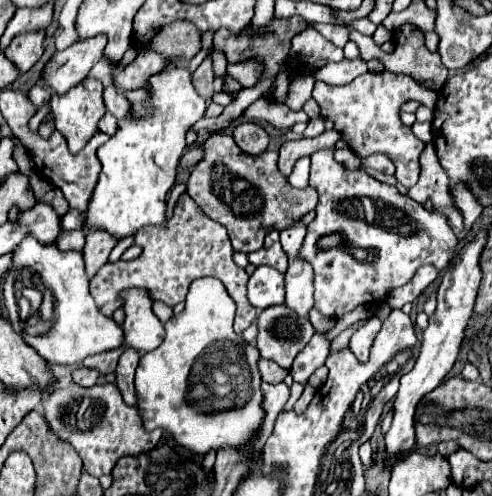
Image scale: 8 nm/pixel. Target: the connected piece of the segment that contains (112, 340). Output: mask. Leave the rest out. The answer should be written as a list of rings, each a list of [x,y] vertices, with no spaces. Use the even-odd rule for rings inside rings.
[[[24,237],[24,241],[14,249],[12,253],[12,267],[4,275],[4,285],[2,285],[2,299],[4,307],[8,311],[8,319],[16,333],[38,351],[40,357],[44,357],[50,365],[78,365],[84,361],[88,355],[104,353],[110,349],[116,349],[124,343],[124,333],[122,327],[110,319],[104,317],[88,289],[88,275],[84,271],[84,255],[82,251],[60,251],[56,241],[44,245],[34,237]],[[18,269],[32,269],[42,277],[42,283],[46,289],[52,291],[54,295],[54,321],[52,327],[42,333],[42,335],[28,335],[22,331],[22,323],[18,319],[18,305],[16,305],[16,295],[14,295],[14,273]]]

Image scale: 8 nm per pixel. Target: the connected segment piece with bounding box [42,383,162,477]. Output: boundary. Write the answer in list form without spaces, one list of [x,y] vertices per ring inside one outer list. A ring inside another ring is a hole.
[[[70,383],[64,389],[56,387],[50,395],[46,395],[46,399],[42,401],[42,407],[44,405],[46,405],[44,417],[50,429],[62,441],[68,441],[76,449],[76,453],[84,461],[84,469],[94,477],[112,473],[116,461],[122,455],[138,455],[154,449],[162,437],[160,429],[154,429],[154,431],[144,429],[138,409],[122,401],[122,395],[114,383],[94,385],[90,389],[86,387],[80,389],[76,383]],[[48,401],[54,405],[50,411],[48,411]],[[66,415],[70,419],[68,427],[66,427]]]

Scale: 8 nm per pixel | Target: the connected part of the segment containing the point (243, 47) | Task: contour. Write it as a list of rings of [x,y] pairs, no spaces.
[[[296,15],[290,19],[274,19],[264,29],[254,29],[254,31],[250,27],[242,29],[242,33],[232,33],[230,29],[218,29],[218,33],[214,35],[214,49],[224,51],[230,63],[244,61],[248,57],[258,57],[266,67],[264,77],[272,77],[272,75],[278,75],[286,67],[292,37],[302,33],[306,27],[308,27],[308,23]]]

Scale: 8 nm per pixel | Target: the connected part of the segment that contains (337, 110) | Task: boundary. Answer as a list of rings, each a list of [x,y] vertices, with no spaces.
[[[382,71],[360,75],[344,87],[332,87],[316,81],[312,97],[320,105],[320,115],[336,123],[336,131],[348,137],[350,145],[360,153],[360,157],[366,157],[370,153],[386,153],[396,165],[396,179],[404,187],[416,185],[420,173],[420,155],[426,143],[420,141],[410,127],[402,125],[398,113],[400,105],[408,100],[423,100],[423,105],[434,109],[438,100],[436,91],[424,89],[412,77]]]

